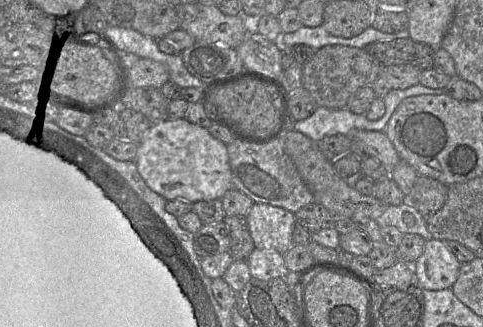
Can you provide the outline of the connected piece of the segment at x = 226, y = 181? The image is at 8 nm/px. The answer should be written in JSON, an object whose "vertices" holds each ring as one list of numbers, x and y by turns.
{"vertices":[[186,118,166,119,151,128,137,146,134,160,146,184,165,199,183,199,189,203,222,199,232,188,232,172,227,145,216,139,208,128,188,121]]}

